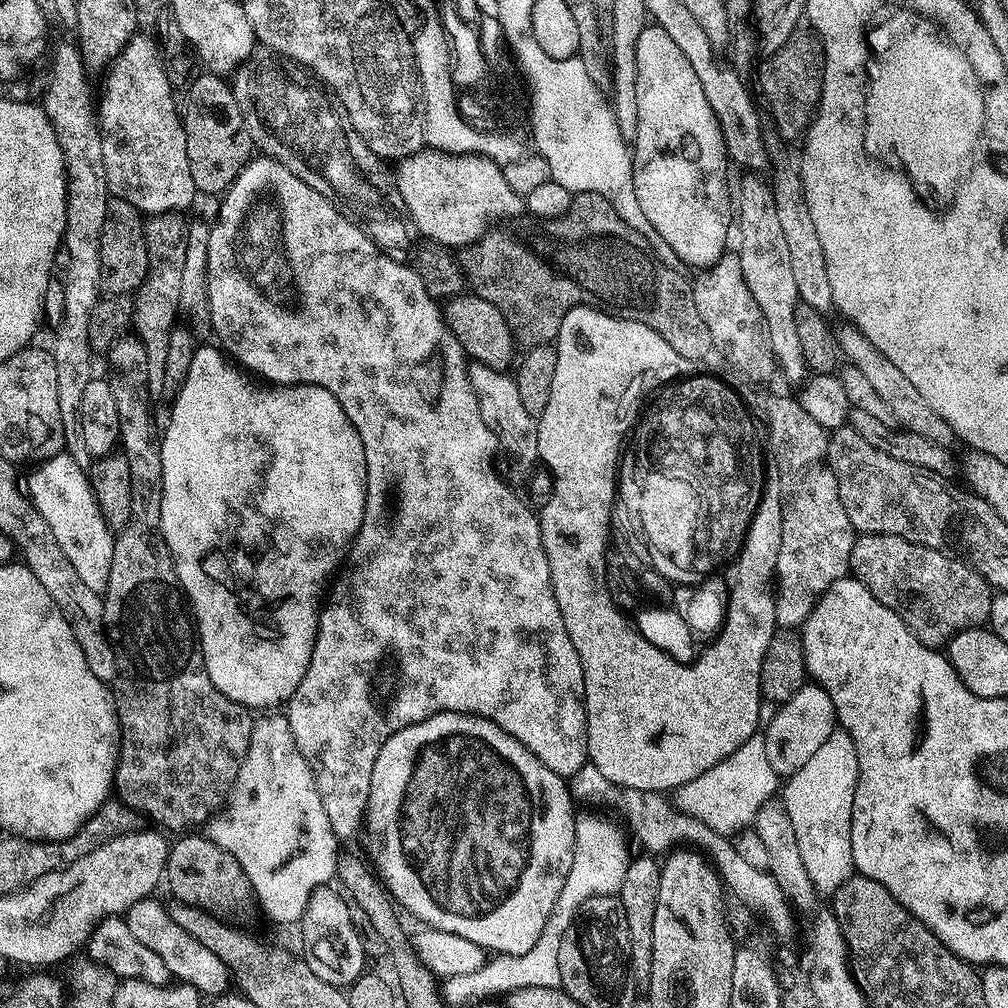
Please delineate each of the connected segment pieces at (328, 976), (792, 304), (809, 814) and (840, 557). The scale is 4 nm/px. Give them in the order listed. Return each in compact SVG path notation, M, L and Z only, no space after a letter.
M327 884L314 890L307 900L307 908L303 912L298 929L300 928L304 946L302 954L310 970L324 982L346 988L357 981L365 971L364 964L368 962L368 957L364 953L353 919L350 918L347 899L335 887L333 888Z
M744 174L740 180L740 204L738 200L738 228L740 224L740 249L738 255L742 262L742 278L746 278L746 286L750 286L750 294L754 294L754 302L758 302L758 310L762 310L764 329L768 331L772 353L776 356L777 365L804 364L802 346L798 343L798 334L794 327L794 310L800 300L798 286L794 286L794 269L790 267L790 254L786 247L786 237L782 234L778 223L778 213L774 210L774 198L767 179L760 174Z
M837 730L832 732L828 741L806 761L806 766L802 766L802 770L798 770L783 781L782 799L794 822L794 834L798 838L798 850L802 854L802 862L806 864L806 874L810 876L810 882L817 893L835 894L854 874L850 830L857 778L858 758L852 739L842 730Z
M772 396L764 404L764 412L768 415L768 440L766 436L766 444L772 447L772 456L770 452L770 460L776 463L775 471L780 478L780 497L782 498L782 520L800 520L800 524L792 524L792 536L788 536L788 540L784 542L784 552L778 550L778 562L776 563L776 578L774 581L774 614L776 615L776 626L780 630L796 630L806 622L806 618L814 610L814 606L822 598L822 594L826 594L826 590L830 590L830 586L834 586L834 582L845 579L849 575L850 569L848 559L850 558L850 550L854 539L853 526L846 518L846 510L842 510L842 502L838 498L838 482L834 478L834 474L828 465L828 437L829 433L822 427L818 426L818 422L814 422L814 418L810 418L810 414L806 414L806 410L802 410L799 399L788 396Z

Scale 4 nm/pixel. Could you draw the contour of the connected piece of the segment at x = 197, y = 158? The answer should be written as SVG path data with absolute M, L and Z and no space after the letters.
M203 74L187 85L184 100L182 96L182 119L186 134L186 158L190 158L190 178L194 178L197 193L217 192L223 194L238 178L238 174L253 159L254 145L246 130L242 110L232 93L231 83L220 74Z

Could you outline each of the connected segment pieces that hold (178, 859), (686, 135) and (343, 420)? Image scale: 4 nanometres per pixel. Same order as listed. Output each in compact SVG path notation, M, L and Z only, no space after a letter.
M184 834L171 841L168 849L166 888L167 884L179 903L213 914L236 912L248 903L251 905L254 900L252 887L240 863L204 834Z
M646 26L638 38L638 50L636 51L636 89L638 90L638 126L634 137L635 146L631 149L633 166L634 193L637 194L638 206L642 206L642 211L646 214L650 225L666 240L667 246L674 250L684 266L703 270L712 267L720 261L720 257L725 255L728 244L728 227L734 224L734 204L728 201L728 168L730 161L728 151L724 146L724 135L720 130L720 123L714 114L710 102L706 102L706 90L702 90L702 82L698 82L698 74L694 74L694 66L686 59L686 54L666 34L666 30L655 26Z
M216 346L213 348L197 347L194 358L190 362L190 370L186 370L186 378L171 404L172 413L168 416L168 425L165 428L163 425L160 436L160 453L162 454L160 532L164 535L164 541L170 550L176 573L180 579L180 587L184 589L186 603L194 617L196 635L204 655L204 669L210 682L214 682L214 686L218 686L218 690L222 690L226 698L238 702L243 708L275 709L275 704L283 705L294 694L294 690L298 690L310 666L310 658L314 654L316 631L320 625L322 597L334 573L345 563L352 542L362 526L364 482L368 469L362 438L358 430L354 430L350 418L346 418L338 398L334 398L334 394L330 394L328 390L322 390L320 386L313 384L257 382L243 367L233 363Z

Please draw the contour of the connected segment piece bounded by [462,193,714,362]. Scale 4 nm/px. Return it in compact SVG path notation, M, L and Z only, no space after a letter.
M582 193L573 199L568 212L552 219L537 219L534 224L516 224L520 222L504 222L499 226L489 227L486 232L479 238L472 241L463 249L462 255L464 260L469 264L469 268L463 269L462 276L466 281L467 287L471 289L475 295L480 296L486 302L490 302L490 306L494 306L506 318L508 328L512 332L513 341L517 345L521 344L521 349L527 350L538 346L539 344L551 344L555 341L558 330L562 326L562 318L566 318L566 314L575 308L596 308L600 312L606 313L607 316L617 316L619 320L633 320L634 322L642 322L642 326L650 326L650 330L654 330L654 334L660 334L678 352L682 354L682 358L699 362L709 351L713 351L714 345L710 334L706 330L706 326L702 322L702 318L698 318L698 306L694 306L694 294L692 293L692 280L684 277L683 271L668 269L666 266L657 263L653 257L653 253L646 247L645 241L637 236L636 232L622 222L622 219L615 213L614 206L604 197L600 197L594 193Z

